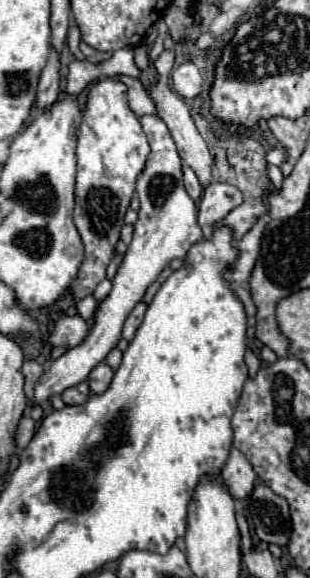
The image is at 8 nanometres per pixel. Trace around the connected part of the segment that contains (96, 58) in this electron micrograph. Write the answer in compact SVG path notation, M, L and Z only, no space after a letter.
M81 41L81 45L79 45L79 49L83 51L85 59L87 59L87 61L91 61L91 63L101 63L101 61L105 61L105 59L109 59L109 57L111 57L111 53L101 53L101 51L97 51L97 49L89 47L89 45L85 45L83 41Z

